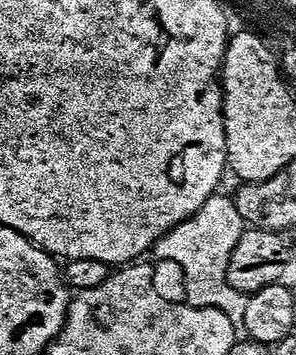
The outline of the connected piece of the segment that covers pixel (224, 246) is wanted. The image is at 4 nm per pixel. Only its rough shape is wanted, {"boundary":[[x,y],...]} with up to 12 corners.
{"boundary":[[213,193],[150,250],[182,267],[185,303],[246,334],[247,293],[226,266],[245,227]]}

